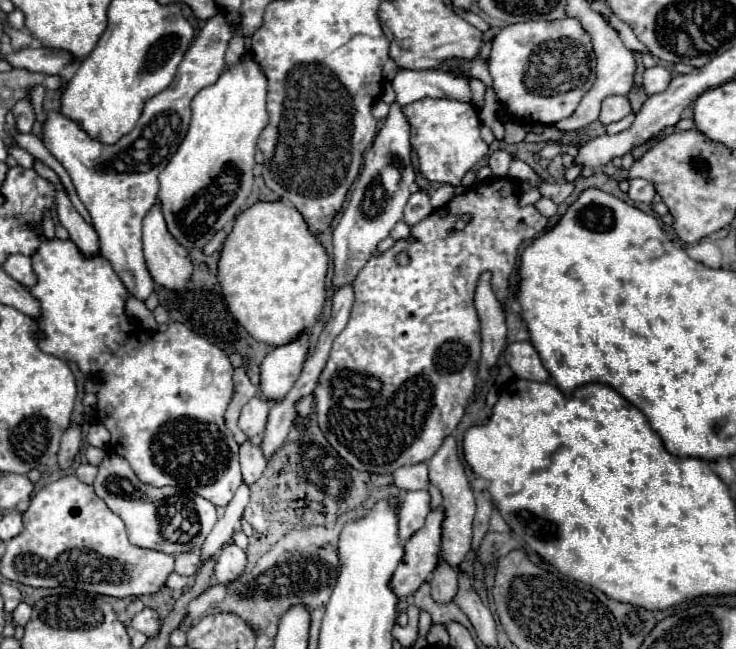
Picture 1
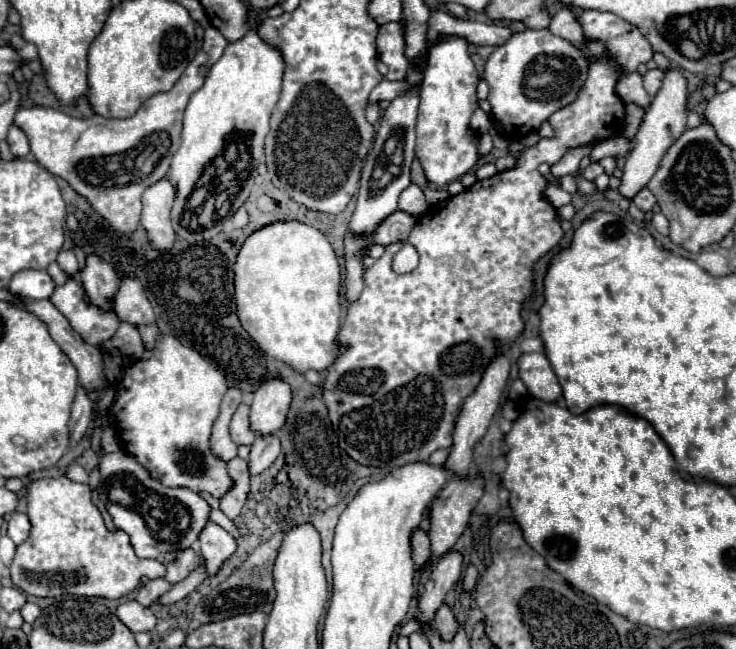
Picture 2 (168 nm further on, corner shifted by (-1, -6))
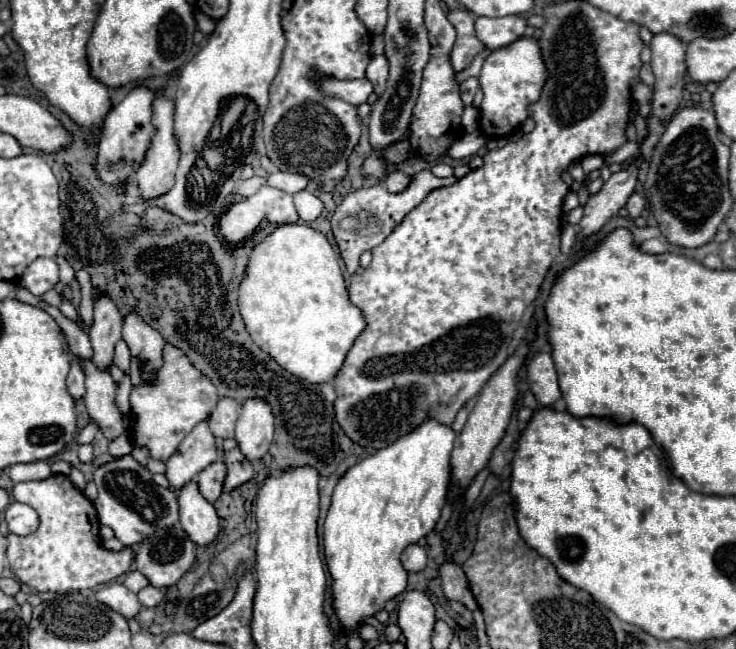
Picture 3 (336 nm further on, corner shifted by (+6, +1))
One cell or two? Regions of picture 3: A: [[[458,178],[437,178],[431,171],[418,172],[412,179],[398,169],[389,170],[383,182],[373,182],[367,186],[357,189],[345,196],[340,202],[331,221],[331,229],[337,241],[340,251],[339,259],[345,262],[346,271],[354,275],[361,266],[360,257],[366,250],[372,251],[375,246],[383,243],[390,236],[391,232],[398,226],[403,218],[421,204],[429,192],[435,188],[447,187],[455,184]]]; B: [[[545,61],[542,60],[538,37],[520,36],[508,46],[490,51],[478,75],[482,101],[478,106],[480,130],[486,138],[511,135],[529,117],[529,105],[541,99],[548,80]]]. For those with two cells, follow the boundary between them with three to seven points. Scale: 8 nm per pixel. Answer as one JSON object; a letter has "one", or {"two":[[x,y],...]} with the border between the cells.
{"A":{"two":[[412,179],[405,189],[397,193],[389,192],[384,187],[383,182]]},"B":"one"}

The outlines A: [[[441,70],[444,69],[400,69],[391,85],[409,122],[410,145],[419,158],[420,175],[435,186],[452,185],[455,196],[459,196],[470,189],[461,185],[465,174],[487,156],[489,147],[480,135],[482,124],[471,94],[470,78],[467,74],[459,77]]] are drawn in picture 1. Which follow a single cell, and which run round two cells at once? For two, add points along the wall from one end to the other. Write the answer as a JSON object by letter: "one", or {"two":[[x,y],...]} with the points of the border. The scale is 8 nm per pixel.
{"A":{"two":[[473,104],[461,100],[443,97],[431,98],[427,96],[402,106]]}}

